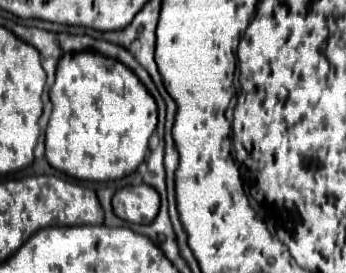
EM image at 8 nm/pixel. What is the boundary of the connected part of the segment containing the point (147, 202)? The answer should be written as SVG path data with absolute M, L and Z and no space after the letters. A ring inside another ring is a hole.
M148 184L126 186L112 198L114 214L130 224L150 224L160 208L158 192Z

